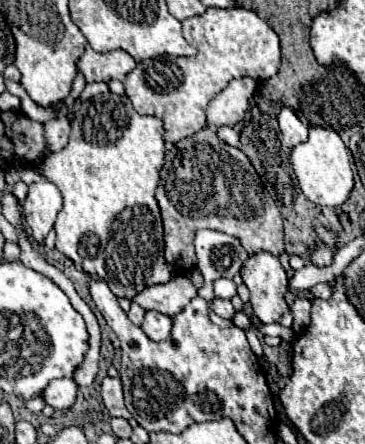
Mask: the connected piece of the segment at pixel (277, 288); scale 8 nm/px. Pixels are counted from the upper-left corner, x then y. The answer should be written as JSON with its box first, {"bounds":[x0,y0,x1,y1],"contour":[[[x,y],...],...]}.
{"bounds":[241,251,289,325],"contour":[[[267,251],[251,253],[241,267],[241,277],[243,277],[243,283],[247,285],[247,289],[251,291],[251,305],[253,305],[255,315],[259,317],[259,321],[265,325],[281,321],[281,315],[289,311],[289,305],[285,301],[285,295],[289,289],[287,289],[287,273],[285,273],[283,265],[279,263],[279,259]]]}

